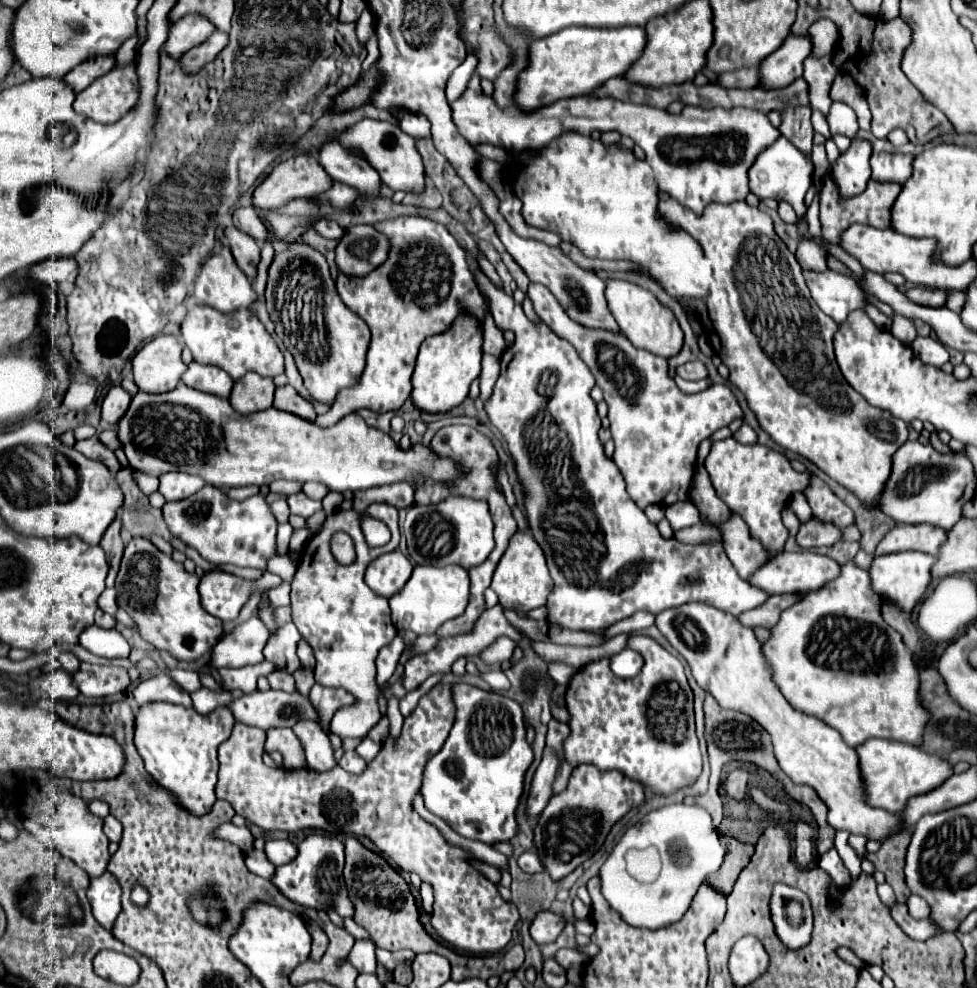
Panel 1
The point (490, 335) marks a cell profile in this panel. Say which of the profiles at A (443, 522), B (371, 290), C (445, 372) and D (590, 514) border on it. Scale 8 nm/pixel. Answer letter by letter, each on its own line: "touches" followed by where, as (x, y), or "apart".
A: apart
B: touches (486, 307)
C: touches (482, 338)
D: touches (491, 312)

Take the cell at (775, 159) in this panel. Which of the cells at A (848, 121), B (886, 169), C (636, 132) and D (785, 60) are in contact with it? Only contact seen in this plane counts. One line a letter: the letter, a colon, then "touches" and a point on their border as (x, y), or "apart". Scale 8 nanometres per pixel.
A: apart
B: apart
C: touches (755, 159)
D: apart

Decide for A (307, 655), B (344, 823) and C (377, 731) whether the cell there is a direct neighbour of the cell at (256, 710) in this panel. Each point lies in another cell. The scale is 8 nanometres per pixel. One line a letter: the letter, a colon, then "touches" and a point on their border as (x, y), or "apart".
A: apart
B: touches (251, 724)
C: apart

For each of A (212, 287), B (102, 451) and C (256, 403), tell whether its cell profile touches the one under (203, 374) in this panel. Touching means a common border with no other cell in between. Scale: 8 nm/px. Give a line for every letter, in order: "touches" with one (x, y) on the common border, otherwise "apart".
A: apart
B: apart
C: touches (231, 390)

